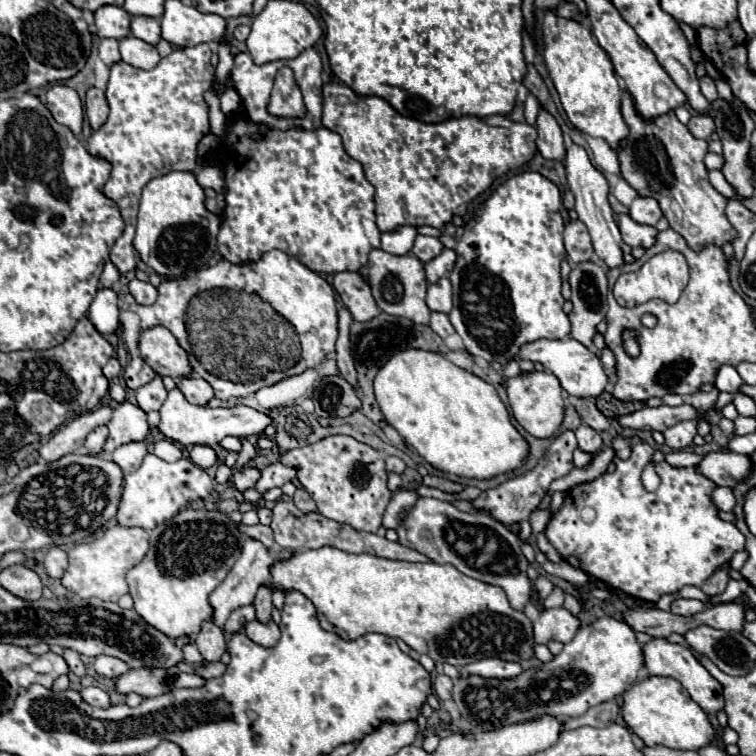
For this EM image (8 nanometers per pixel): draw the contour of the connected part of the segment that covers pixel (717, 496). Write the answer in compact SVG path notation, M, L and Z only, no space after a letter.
M717 487L713 491L713 503L721 509L721 511L733 511L735 507L735 495L731 487Z

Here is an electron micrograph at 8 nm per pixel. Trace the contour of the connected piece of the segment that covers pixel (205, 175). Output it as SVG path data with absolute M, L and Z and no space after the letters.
M205 167L199 171L199 183L203 187L211 187L215 191L223 191L225 189L225 179L223 179L223 171L219 167Z

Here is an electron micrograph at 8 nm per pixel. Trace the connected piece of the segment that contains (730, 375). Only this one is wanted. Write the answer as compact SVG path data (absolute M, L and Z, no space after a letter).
M725 365L725 367L719 367L719 375L717 375L717 379L715 379L715 385L719 387L719 391L737 393L739 387L743 385L743 379L741 379L739 373L735 371L735 367Z

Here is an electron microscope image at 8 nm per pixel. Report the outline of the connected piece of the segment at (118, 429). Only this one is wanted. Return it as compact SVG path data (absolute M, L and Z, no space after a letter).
M123 401L115 407L111 421L107 423L109 427L109 437L105 443L105 453L113 453L119 445L133 443L133 441L143 441L149 433L149 423L147 423L147 413L141 411L139 405L133 405L129 401Z

